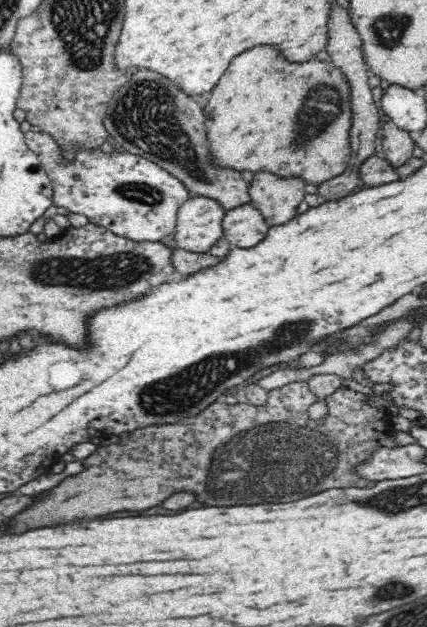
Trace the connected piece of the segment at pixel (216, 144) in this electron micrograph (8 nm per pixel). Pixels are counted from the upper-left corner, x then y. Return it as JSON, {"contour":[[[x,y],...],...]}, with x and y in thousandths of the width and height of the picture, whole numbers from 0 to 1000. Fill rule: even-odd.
{"contour":[[[621,70],[621,73],[602,73],[602,77],[588,77],[569,86],[560,86],[550,96],[541,96],[532,115],[522,118],[522,124],[513,128],[513,134],[496,140],[485,148],[489,159],[489,169],[482,169],[482,175],[489,175],[494,182],[494,195],[480,195],[485,198],[485,207],[489,207],[489,220],[494,220],[494,254],[508,260],[508,263],[522,263],[522,266],[550,268],[557,273],[574,270],[588,271],[593,278],[611,270],[644,274],[658,281],[705,281],[714,285],[714,293],[735,293],[742,297],[759,287],[770,287],[792,278],[799,278],[817,257],[822,255],[822,231],[820,231],[820,204],[824,201],[824,175],[820,164],[820,134],[817,126],[803,121],[803,113],[785,107],[785,102],[766,97],[756,97],[742,93],[714,96],[710,102],[700,99],[677,99],[677,94],[667,88],[658,86],[653,75],[639,70]],[[714,188],[724,188],[733,195],[733,204],[728,204],[728,195],[724,201],[714,204]]]}

